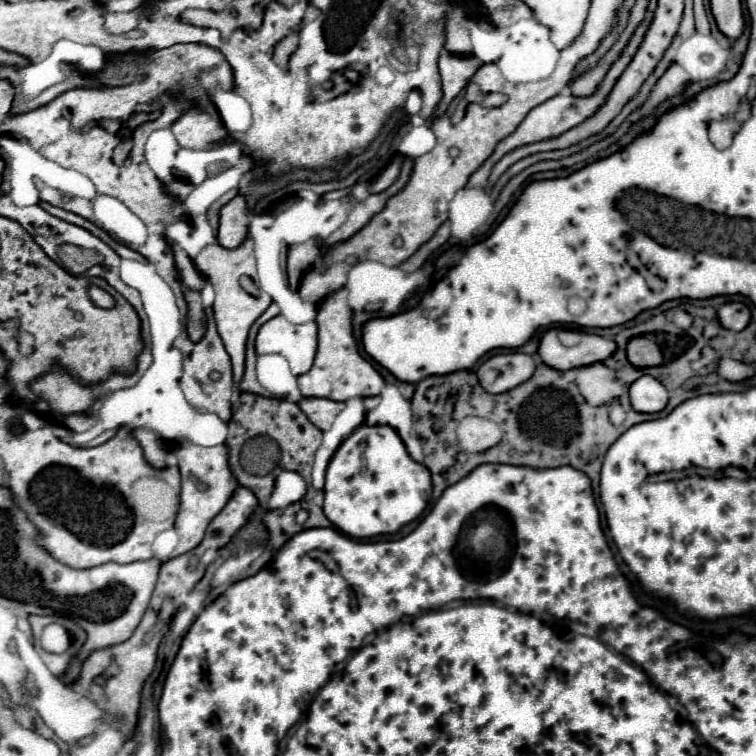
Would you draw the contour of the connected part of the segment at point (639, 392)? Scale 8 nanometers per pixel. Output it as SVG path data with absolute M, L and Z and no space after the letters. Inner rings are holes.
M647 374L631 384L629 396L631 396L631 406L637 412L647 412L647 414L661 412L669 400L667 388L659 380Z

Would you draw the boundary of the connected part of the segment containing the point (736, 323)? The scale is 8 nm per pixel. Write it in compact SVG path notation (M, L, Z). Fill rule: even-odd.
M727 302L717 310L717 318L719 318L723 328L741 332L749 324L751 314L743 302Z

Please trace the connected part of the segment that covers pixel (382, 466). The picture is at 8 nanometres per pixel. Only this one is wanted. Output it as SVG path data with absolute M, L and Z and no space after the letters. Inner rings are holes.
M359 426L333 454L325 480L325 516L351 538L395 534L425 510L433 492L431 472L415 462L389 426Z

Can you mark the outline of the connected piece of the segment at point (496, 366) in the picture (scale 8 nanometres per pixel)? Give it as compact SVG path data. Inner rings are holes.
M523 352L497 354L481 364L477 370L477 378L483 390L491 394L507 392L521 382L529 380L535 372L535 358Z

